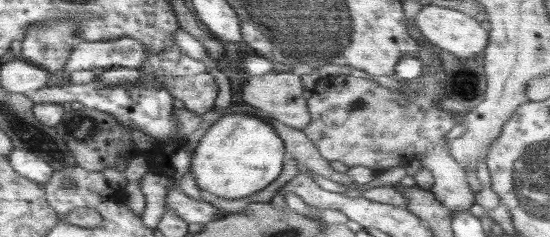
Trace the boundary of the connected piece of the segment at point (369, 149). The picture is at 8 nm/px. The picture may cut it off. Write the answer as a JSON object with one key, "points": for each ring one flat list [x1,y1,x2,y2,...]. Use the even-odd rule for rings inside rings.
{"points":[[425,39,424,41,419,41,419,58,421,58,421,61,423,62,424,69,423,74,416,79,406,80,405,83,408,85,406,88,406,93,403,92,393,92,393,90,388,90,387,88,384,88,383,86,380,86,377,82,374,82,373,80,368,80,366,78,361,77,355,77,355,76,325,76,321,77,319,80,316,81,314,89,312,89,311,97,307,100,307,109,310,115,310,122,307,123,307,125,302,129,302,132,315,144,315,147,319,150,319,153,328,161,341,161,341,163,344,163,347,165,347,167,355,167,355,165,363,165,365,167,369,167,373,169,374,173,376,175,381,174,384,171,387,171,388,169,391,169,392,167,399,167,399,166,407,166,409,163,411,163,414,159,416,159,417,155,425,155,420,160,424,168,427,168,434,177,434,184,429,189,429,191,432,192,432,194,436,197,437,200,439,200,447,209,450,210,459,210,459,211,468,211,469,208,475,203,475,193,471,190,469,187,469,184,467,183,466,179,466,172,462,169,460,166,460,163,458,161,455,161,451,157,451,154,449,153,449,146,447,140,445,140,445,137,448,133,448,131,454,126,457,125,459,122,459,115,455,113,445,113,440,108,440,103,443,100,446,100,449,98,447,95,445,95,444,92,444,79,445,79,445,70,443,63,441,63,440,58,435,56,433,52,431,52,431,48,427,48,424,43,427,41],[335,109,345,109,347,113,349,113,349,116,341,125,337,125,337,123,325,123,323,121,323,115,331,115,331,111,335,111]]}

